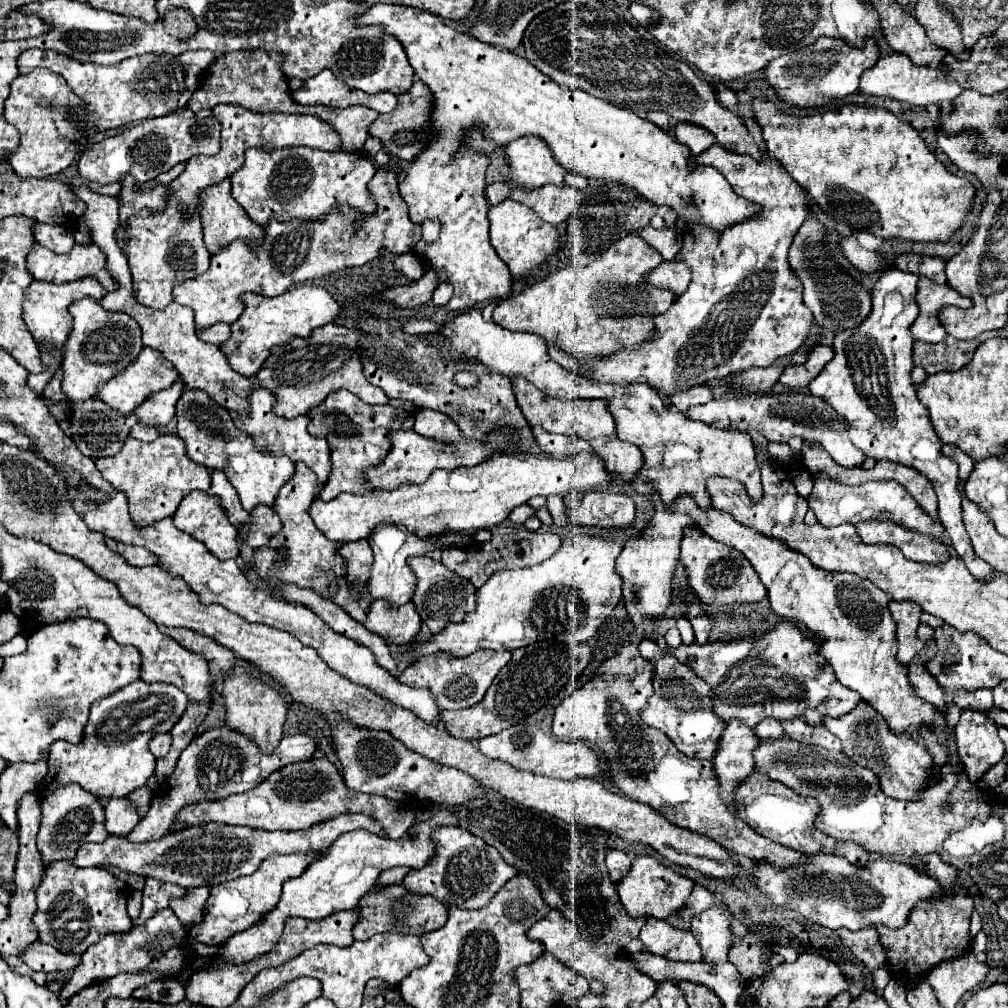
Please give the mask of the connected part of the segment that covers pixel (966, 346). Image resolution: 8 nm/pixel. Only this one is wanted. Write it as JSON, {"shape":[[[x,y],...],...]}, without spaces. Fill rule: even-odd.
{"shape":[[[947,335],[941,343],[929,345],[923,341],[913,343],[913,355],[915,365],[921,365],[927,373],[939,373],[939,371],[955,371],[965,367],[977,347],[985,341],[985,337],[979,337],[975,341],[959,341],[951,335]]]}

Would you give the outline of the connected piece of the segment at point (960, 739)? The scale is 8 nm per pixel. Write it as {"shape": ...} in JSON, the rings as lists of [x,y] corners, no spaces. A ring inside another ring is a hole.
{"shape":[[[961,711],[955,739],[963,769],[971,781],[979,781],[989,767],[1003,759],[1005,747],[997,737],[997,725],[981,711]]]}

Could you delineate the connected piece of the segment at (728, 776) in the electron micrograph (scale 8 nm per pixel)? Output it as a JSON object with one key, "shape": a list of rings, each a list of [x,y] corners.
{"shape":[[[731,719],[727,723],[719,751],[713,759],[713,771],[721,783],[721,799],[733,809],[737,809],[733,789],[753,773],[753,749],[757,749],[757,745],[759,739],[755,737],[755,731],[743,725],[743,721]]]}

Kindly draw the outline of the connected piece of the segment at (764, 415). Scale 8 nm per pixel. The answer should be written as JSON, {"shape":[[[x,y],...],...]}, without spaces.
{"shape":[[[763,393],[763,397],[743,397],[743,399],[713,399],[705,405],[689,407],[685,413],[691,421],[703,421],[707,425],[715,425],[717,429],[739,429],[745,433],[757,431],[769,443],[787,443],[791,437],[801,437],[803,441],[817,441],[831,455],[835,463],[841,467],[861,467],[867,459],[867,453],[857,449],[847,433],[847,423],[823,401],[821,397],[811,397],[811,393]]]}

